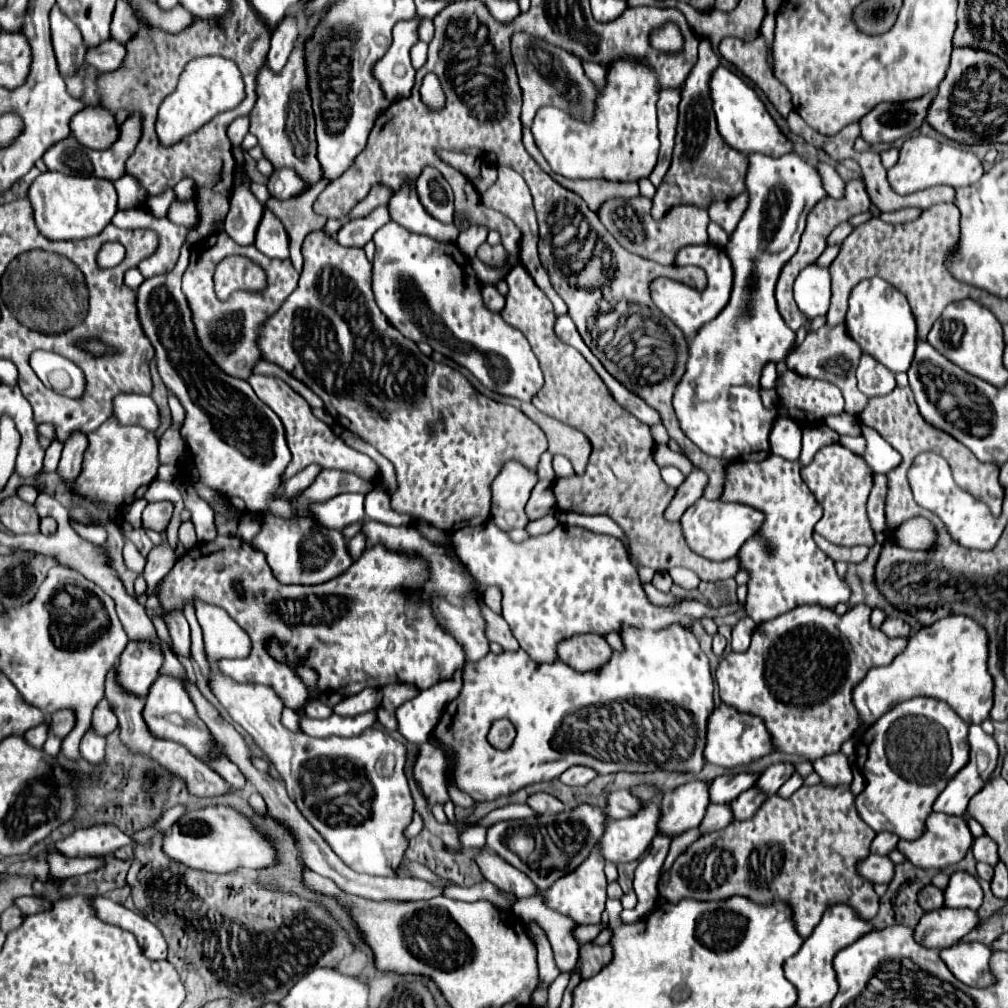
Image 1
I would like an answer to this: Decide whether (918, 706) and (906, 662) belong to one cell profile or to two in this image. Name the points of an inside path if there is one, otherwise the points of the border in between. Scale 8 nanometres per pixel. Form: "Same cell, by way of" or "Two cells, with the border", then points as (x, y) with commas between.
Two cells, with the border (867, 727), (876, 723), (876, 720), (879, 720), (895, 705), (920, 696), (942, 699), (968, 724)

